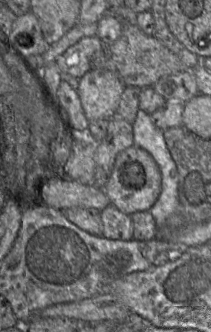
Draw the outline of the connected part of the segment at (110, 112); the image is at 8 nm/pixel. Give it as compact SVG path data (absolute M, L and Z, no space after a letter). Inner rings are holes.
M90 69L80 79L76 90L88 121L116 116L125 89L118 75L107 69Z

